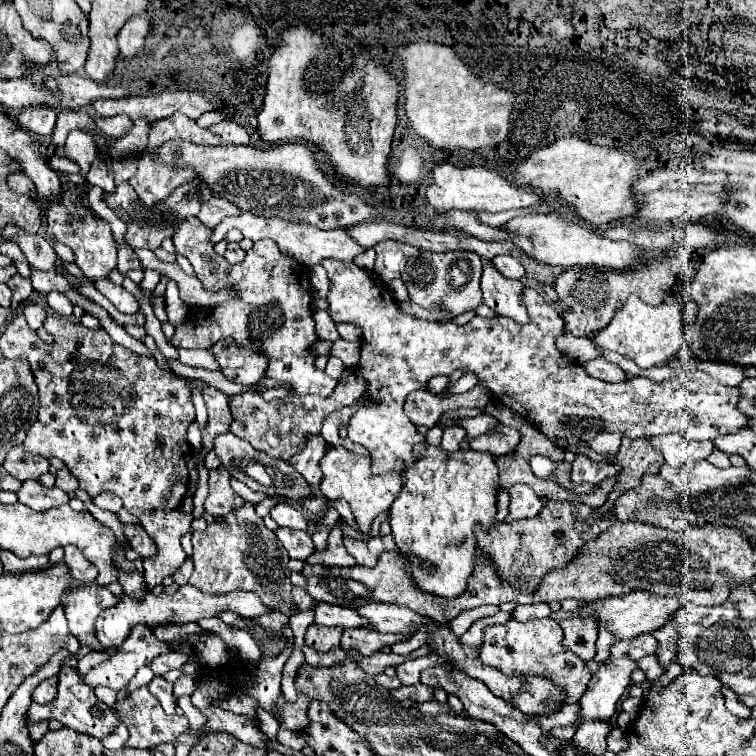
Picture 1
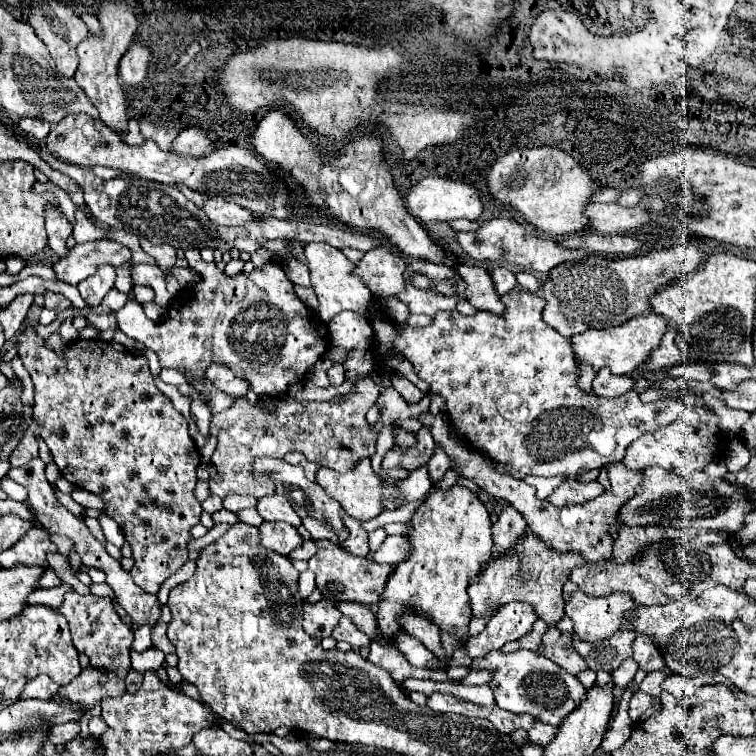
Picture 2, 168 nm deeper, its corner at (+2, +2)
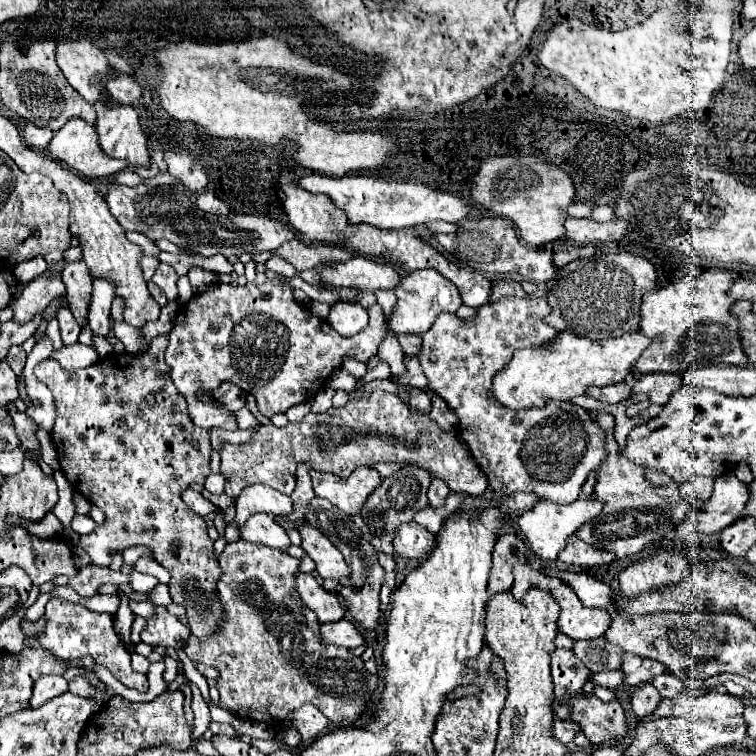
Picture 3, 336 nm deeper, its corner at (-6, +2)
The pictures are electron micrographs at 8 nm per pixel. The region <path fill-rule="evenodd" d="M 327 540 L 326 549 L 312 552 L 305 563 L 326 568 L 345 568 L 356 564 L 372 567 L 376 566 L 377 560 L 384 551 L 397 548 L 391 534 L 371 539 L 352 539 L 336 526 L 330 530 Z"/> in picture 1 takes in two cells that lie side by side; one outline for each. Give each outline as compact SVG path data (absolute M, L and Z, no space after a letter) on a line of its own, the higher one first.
M333 527L327 540L326 549L312 552L312 555L308 556L305 563L326 568L345 568L356 565L356 560L348 553L346 546L343 545L343 531L341 531L340 527Z
M343 533L343 545L356 560L356 564L367 565L367 567L376 566L377 560L384 551L397 548L391 534L385 537L372 537L371 539L352 539L350 535Z

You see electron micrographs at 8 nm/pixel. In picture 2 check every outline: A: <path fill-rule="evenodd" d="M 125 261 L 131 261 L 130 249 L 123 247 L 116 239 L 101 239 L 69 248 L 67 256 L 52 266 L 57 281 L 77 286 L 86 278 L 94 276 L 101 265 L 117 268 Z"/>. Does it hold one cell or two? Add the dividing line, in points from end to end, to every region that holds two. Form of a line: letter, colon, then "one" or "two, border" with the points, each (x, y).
A: one

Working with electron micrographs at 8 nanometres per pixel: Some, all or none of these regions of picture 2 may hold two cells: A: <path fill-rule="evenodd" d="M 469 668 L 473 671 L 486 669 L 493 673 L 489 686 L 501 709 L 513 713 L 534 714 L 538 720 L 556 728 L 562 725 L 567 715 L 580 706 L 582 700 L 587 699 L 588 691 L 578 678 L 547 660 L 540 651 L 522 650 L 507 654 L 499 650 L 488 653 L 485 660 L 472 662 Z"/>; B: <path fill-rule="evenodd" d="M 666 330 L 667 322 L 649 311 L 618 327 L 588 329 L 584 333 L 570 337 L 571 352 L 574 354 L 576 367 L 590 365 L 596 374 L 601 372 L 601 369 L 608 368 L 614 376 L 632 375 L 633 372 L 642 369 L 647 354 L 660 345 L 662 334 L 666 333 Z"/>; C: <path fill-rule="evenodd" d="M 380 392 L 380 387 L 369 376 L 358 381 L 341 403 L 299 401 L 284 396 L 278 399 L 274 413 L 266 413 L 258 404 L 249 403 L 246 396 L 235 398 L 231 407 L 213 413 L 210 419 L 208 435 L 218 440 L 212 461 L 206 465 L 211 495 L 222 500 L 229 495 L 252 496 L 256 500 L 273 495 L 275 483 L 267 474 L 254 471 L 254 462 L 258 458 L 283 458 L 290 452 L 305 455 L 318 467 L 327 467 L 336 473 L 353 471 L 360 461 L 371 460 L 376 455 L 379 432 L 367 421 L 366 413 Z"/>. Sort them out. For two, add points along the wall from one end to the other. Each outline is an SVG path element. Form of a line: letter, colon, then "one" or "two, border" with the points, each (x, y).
A: one
B: one
C: one

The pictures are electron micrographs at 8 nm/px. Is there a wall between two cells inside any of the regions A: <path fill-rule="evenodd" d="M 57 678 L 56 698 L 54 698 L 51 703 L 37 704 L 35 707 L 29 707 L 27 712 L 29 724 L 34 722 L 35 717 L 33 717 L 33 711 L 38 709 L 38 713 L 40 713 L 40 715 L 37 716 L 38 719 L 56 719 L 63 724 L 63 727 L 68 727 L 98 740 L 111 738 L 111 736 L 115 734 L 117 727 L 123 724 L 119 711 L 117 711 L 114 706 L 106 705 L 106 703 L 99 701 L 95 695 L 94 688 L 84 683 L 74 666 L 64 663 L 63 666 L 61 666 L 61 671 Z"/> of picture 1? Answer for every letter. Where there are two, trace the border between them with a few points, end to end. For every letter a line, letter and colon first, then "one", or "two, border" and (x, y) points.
A: one

